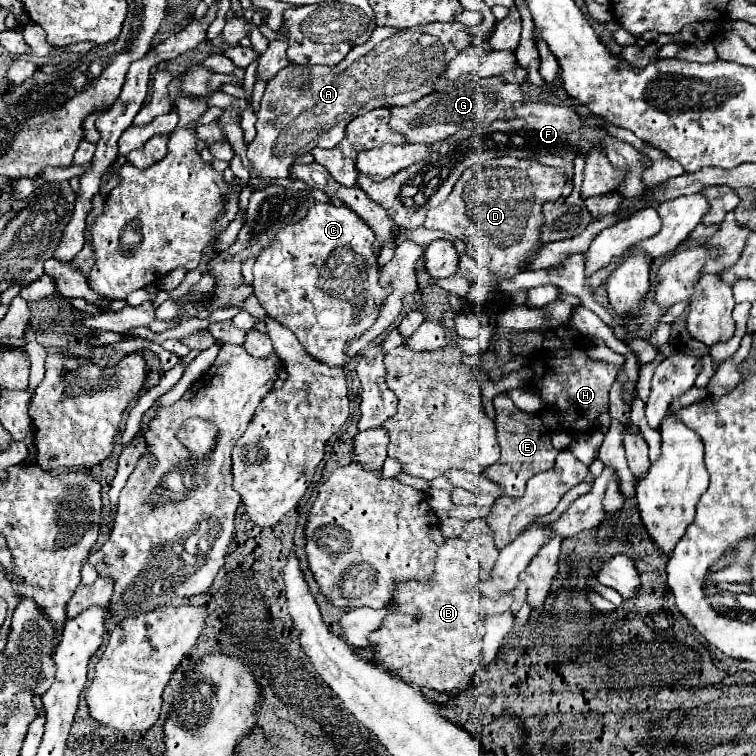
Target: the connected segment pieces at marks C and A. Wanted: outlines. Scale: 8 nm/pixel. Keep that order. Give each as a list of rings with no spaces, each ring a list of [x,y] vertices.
[[[316,202],[306,218],[282,228],[274,242],[256,258],[254,294],[270,318],[288,326],[298,336],[308,354],[332,368],[346,368],[354,358],[348,354],[348,344],[372,326],[384,296],[388,296],[388,288],[380,284],[380,268],[378,256],[374,254],[374,230],[350,208]]]
[[[378,26],[378,28],[372,32],[372,36],[370,36],[370,40],[368,40],[366,44],[352,48],[352,50],[348,52],[348,56],[346,56],[340,64],[336,64],[336,66],[296,66],[296,64],[290,64],[290,66],[282,68],[282,70],[268,82],[268,86],[266,86],[266,92],[264,92],[262,102],[260,102],[260,110],[258,110],[258,114],[256,114],[256,116],[258,116],[258,122],[256,122],[256,138],[248,144],[248,158],[250,158],[252,166],[254,166],[256,172],[258,172],[258,178],[268,180],[268,178],[284,178],[284,176],[288,176],[288,168],[290,168],[292,162],[294,162],[298,156],[302,156],[304,152],[310,152],[310,150],[314,150],[316,146],[320,146],[320,148],[334,148],[334,146],[344,138],[344,130],[346,130],[348,122],[352,122],[356,116],[360,116],[360,114],[364,114],[364,112],[370,112],[370,110],[374,110],[374,108],[384,108],[384,106],[394,106],[394,104],[396,104],[396,106],[406,106],[406,104],[410,104],[410,102],[414,102],[414,100],[430,94],[430,92],[434,90],[436,80],[438,80],[444,72],[446,72],[444,52],[430,52],[430,34],[426,34],[426,32],[396,32],[396,28],[392,28],[392,26]]]

